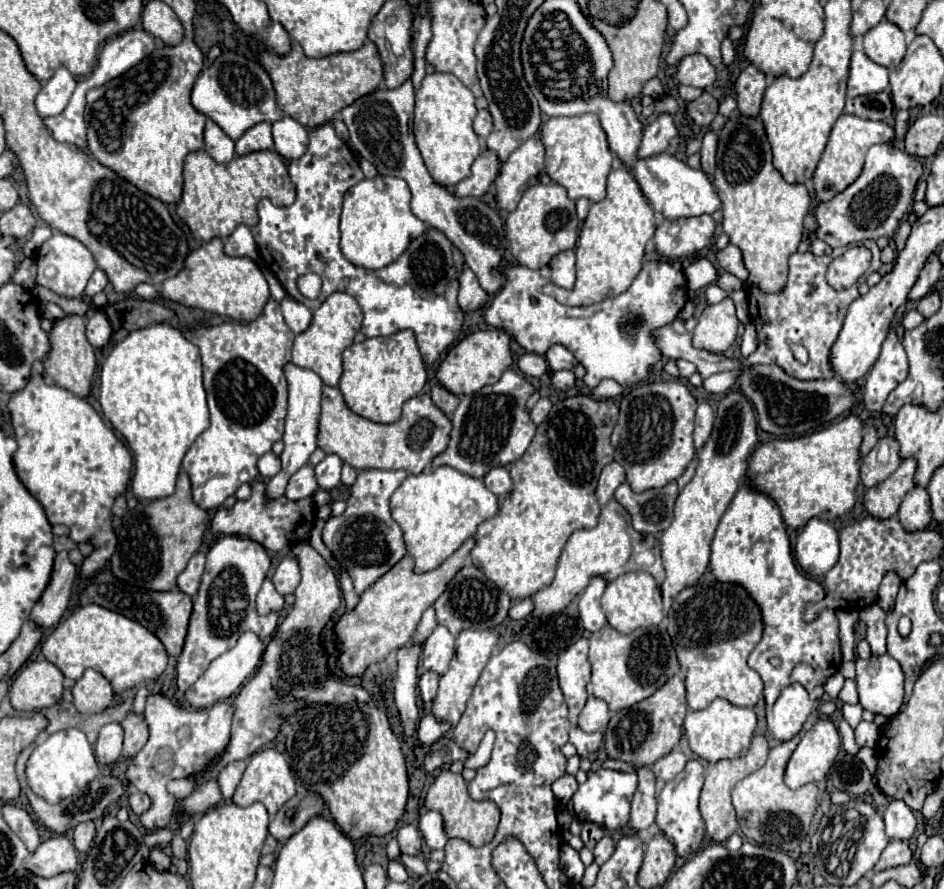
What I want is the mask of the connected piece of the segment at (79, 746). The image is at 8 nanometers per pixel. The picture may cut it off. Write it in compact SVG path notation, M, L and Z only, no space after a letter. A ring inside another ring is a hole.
M68 728L60 730L56 734L50 734L46 742L36 746L26 762L26 782L30 790L44 798L46 802L60 802L80 788L84 788L90 780L94 780L98 774L98 762L94 756L94 750L90 742L86 740L82 730Z

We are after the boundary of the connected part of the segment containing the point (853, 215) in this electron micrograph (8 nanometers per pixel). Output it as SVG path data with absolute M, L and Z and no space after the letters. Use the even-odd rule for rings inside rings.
M876 144L866 152L866 162L862 174L842 192L838 192L832 200L820 202L816 216L816 232L818 240L824 240L832 248L848 246L852 242L862 242L866 238L892 238L902 220L908 218L912 210L914 190L922 176L922 164L898 150L894 144Z

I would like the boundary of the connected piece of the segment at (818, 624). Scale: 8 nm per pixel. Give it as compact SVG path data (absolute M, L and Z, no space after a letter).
M742 486L736 492L716 528L710 570L716 580L742 586L760 608L764 634L752 650L748 666L756 670L764 682L766 710L772 708L782 688L790 684L790 672L798 662L814 666L826 678L840 670L842 654L838 618L834 612L824 610L816 620L804 620L804 608L812 602L820 602L824 598L824 588L796 568L786 526L772 498L752 490L750 486Z

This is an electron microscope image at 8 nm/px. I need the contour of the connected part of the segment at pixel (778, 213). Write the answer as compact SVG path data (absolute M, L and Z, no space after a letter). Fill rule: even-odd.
M734 110L728 116L728 122L720 130L718 154L716 154L716 172L714 188L722 200L722 226L730 236L730 242L742 250L742 260L748 270L746 290L758 288L760 292L782 292L788 278L788 258L796 252L802 238L802 220L810 210L810 196L802 184L788 184L780 172L772 166L772 152L766 140L766 132L760 118L746 118Z

